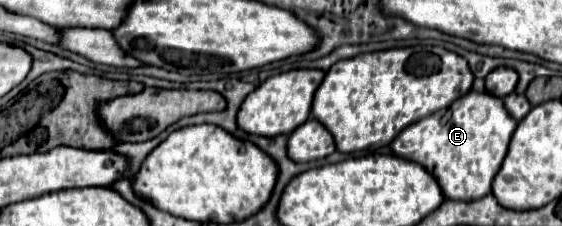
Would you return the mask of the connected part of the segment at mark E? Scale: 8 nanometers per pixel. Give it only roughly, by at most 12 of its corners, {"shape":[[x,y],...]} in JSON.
{"shape":[[471,90],[401,130],[445,200],[491,192],[517,122]]}

